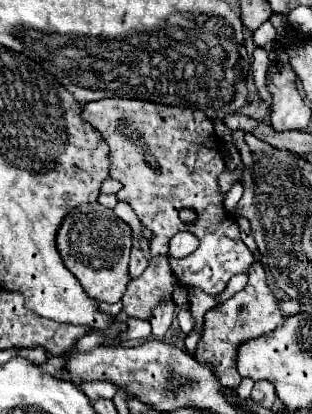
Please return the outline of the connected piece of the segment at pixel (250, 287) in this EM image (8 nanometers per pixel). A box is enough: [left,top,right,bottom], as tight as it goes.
[195,261,287,391]

